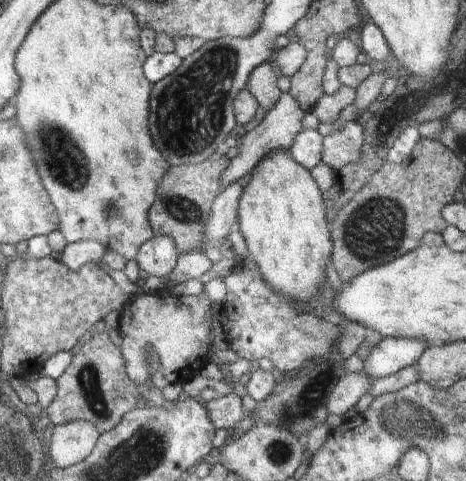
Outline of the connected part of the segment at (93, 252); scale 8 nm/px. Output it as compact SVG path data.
M80 240L80 242L72 242L66 244L64 250L58 255L60 260L76 272L81 266L89 263L96 263L105 272L111 272L112 267L108 264L103 266L102 259L106 250L100 242L94 240Z

